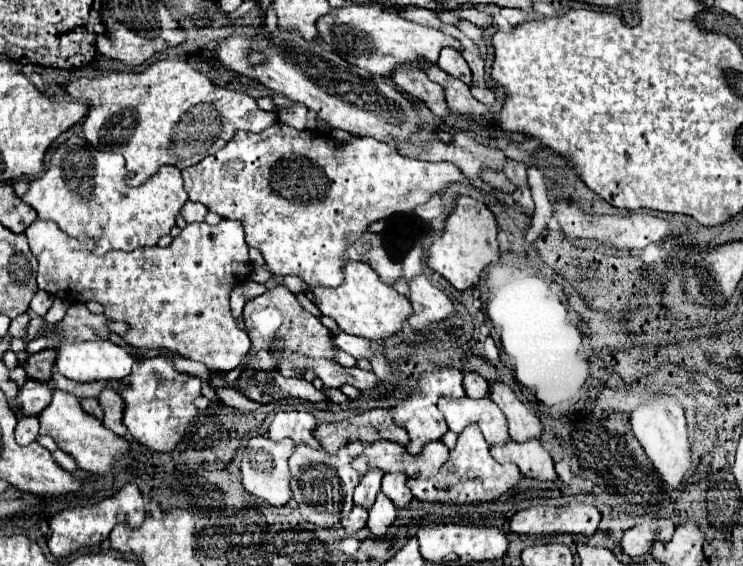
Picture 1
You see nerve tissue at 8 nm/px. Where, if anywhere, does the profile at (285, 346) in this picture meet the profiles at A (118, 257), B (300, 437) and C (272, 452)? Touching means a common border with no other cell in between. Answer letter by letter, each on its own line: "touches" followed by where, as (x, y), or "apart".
A: touches (250, 341)
B: apart
C: apart

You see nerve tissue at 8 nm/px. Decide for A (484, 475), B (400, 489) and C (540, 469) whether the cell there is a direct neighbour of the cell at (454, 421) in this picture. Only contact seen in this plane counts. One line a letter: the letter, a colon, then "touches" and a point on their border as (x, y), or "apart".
A: touches (479, 430)
B: apart
C: touches (500, 444)

